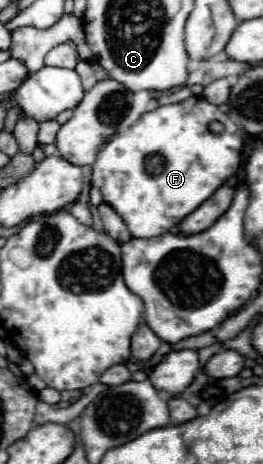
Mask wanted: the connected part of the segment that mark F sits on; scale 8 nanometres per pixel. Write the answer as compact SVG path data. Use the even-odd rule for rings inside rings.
M191 95L189 99L185 99L185 101L181 101L181 103L171 103L171 105L161 105L161 107L157 107L157 109L153 109L153 111L147 111L147 113L143 113L125 133L121 133L121 135L113 135L107 143L105 143L105 147L103 147L103 151L99 151L99 155L97 155L97 161L95 161L95 165L93 165L93 185L101 191L101 195L103 195L103 201L105 203L109 203L119 215L121 215L121 219L125 219L125 225L129 227L129 233L131 233L131 237L155 237L155 235L163 235L163 233L167 233L171 227L175 227L181 219L185 219L189 213L193 213L205 199L209 199L209 195L213 195L213 191L217 191L233 173L237 173L237 169L239 169L239 165L241 165L241 151L243 151L243 139L245 139L245 133L243 133L243 129L239 129L217 105L211 105L209 101L205 101L203 97L195 97L195 95ZM213 121L219 121L219 123L223 123L225 125L225 131L223 133L211 133L209 131L209 123L213 123Z

